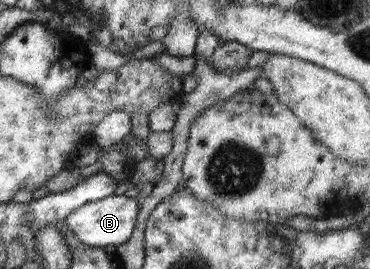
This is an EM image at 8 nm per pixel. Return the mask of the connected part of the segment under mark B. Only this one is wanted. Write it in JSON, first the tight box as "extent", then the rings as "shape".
{"extent":[65,195,140,247],"shape":[[[110,195],[102,200],[84,204],[78,210],[67,214],[65,223],[76,238],[87,246],[104,247],[112,244],[117,247],[132,236],[138,210],[140,210],[138,201],[126,195]]]}

